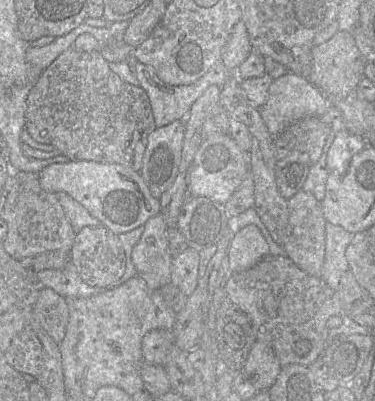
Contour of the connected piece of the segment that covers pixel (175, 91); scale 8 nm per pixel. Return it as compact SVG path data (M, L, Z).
M222 60L216 62L205 75L190 85L167 84L158 77L151 66L145 65L139 61L134 61L133 72L137 80L136 85L143 88L149 97L157 128L168 125L176 120L185 121L193 103L205 90L211 85L218 85L222 88L229 76L229 71L225 68Z

